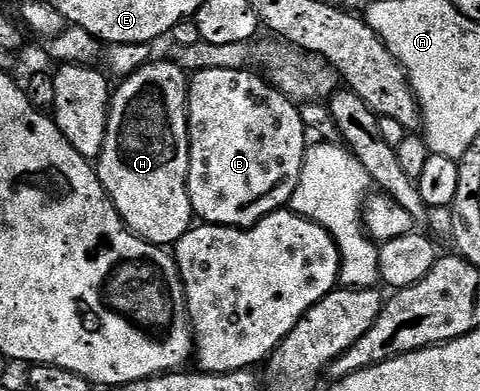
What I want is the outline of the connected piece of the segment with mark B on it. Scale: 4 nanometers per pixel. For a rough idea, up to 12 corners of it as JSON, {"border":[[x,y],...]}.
{"border":[[246,69],[188,86],[188,194],[210,225],[289,204],[309,134]]}

